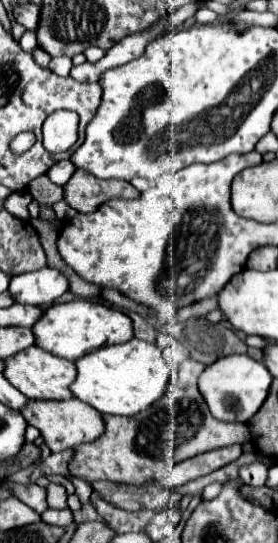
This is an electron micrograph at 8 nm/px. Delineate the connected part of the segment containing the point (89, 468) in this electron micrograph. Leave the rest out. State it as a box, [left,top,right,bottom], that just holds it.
[69,357,249,485]

